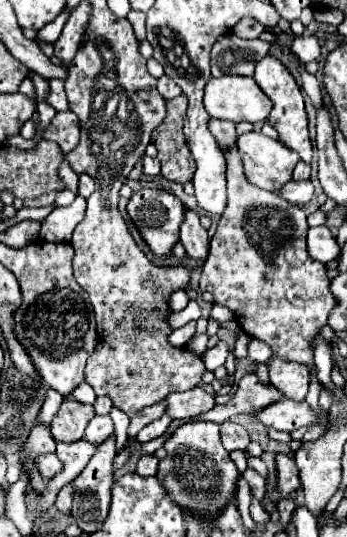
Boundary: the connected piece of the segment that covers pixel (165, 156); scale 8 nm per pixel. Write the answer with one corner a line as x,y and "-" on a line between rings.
186,95
166,101
166,119
158,129
154,129
152,143
158,149
158,159
162,163
162,175
174,183
188,183
194,177
196,161
188,149
184,137
184,117
186,117

